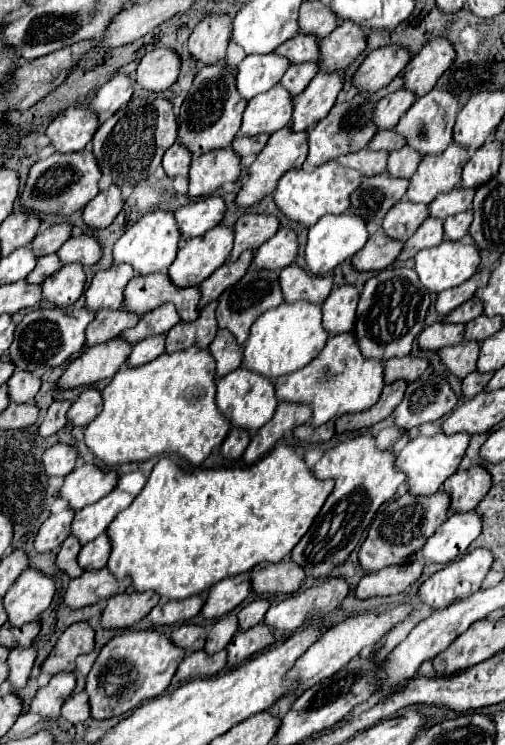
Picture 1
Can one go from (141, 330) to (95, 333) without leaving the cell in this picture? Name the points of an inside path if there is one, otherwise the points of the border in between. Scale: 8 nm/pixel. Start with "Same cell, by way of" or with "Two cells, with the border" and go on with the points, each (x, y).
Two cells, with the border (120, 337), (120, 334), (123, 331), (126, 331), (130, 328), (134, 328), (134, 326), (138, 324), (138, 322), (140, 321), (140, 317)

